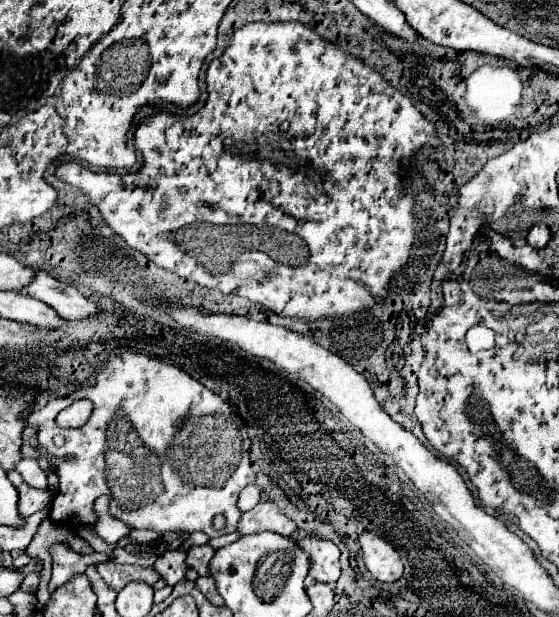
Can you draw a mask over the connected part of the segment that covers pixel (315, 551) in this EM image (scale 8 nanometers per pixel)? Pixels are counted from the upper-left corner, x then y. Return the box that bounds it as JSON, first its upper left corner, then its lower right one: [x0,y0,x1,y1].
[299,536,341,582]

